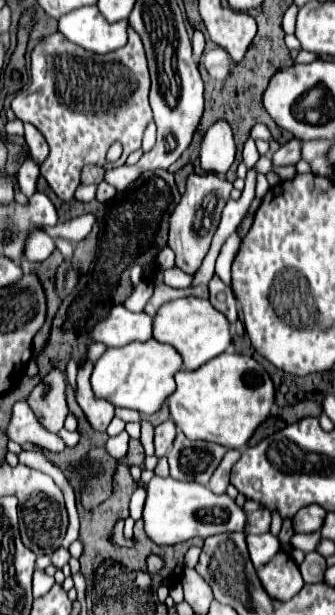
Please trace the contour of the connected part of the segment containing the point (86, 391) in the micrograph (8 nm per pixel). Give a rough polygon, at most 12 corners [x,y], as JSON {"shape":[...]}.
{"shape":[[92,362],[78,368],[76,402],[90,426],[106,432],[114,406],[96,400],[88,384]]}

